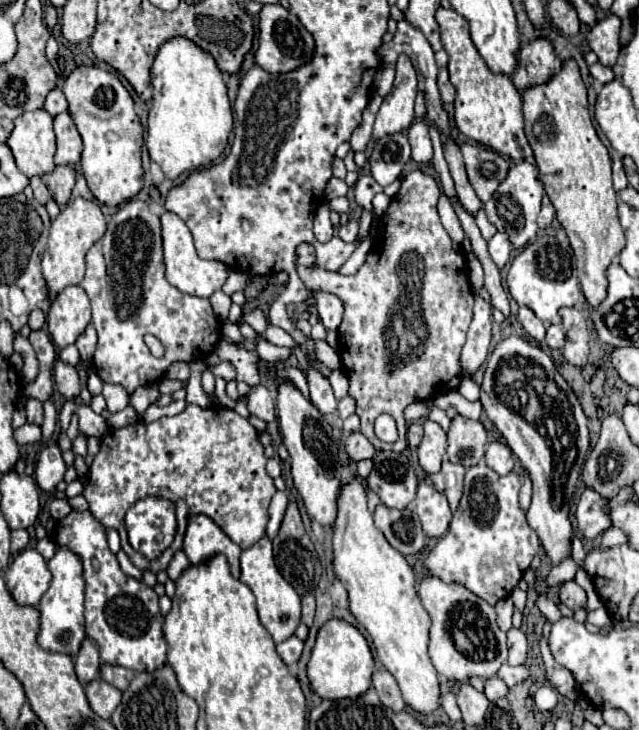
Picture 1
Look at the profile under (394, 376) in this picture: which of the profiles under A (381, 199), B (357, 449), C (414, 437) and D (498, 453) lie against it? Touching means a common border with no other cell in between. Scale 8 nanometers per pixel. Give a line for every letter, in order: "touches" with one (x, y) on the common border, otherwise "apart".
A: touches (385, 209)
B: touches (368, 440)
C: touches (406, 434)
D: apart

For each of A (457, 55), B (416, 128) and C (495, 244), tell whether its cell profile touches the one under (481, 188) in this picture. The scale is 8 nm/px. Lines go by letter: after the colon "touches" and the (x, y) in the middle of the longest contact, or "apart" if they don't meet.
A: touches (490, 149)
B: apart
C: apart

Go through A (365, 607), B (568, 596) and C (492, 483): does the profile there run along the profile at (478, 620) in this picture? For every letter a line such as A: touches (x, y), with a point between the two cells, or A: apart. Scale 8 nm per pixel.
A: touches (429, 629)
B: apart
C: touches (463, 586)

